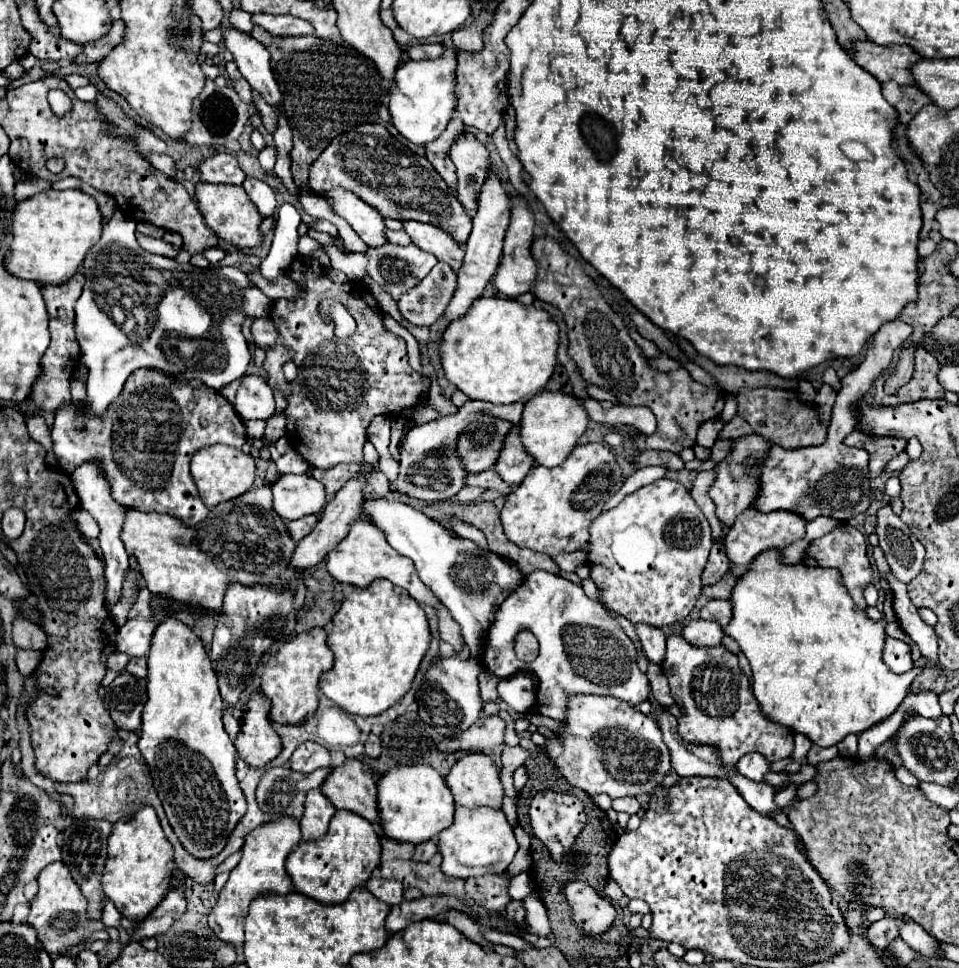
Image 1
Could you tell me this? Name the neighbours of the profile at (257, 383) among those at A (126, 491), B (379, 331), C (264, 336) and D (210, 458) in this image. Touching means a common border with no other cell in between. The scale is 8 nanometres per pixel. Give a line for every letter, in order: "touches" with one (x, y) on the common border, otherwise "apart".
A: touches (237, 413)
B: touches (266, 380)
C: apart
D: apart

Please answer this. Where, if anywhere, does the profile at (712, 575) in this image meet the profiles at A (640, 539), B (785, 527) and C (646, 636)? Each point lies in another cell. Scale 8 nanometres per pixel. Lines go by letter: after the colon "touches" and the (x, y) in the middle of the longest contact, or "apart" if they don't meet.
A: touches (706, 564)
B: touches (725, 551)
C: apart

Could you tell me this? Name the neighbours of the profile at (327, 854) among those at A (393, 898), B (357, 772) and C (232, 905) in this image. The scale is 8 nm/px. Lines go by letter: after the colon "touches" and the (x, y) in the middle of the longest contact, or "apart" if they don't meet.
A: touches (368, 879)
B: touches (358, 815)
C: touches (286, 868)

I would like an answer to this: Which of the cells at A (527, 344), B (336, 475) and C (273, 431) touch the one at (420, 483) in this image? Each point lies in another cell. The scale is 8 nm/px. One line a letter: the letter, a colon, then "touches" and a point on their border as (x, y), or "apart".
A: touches (496, 403)
B: apart
C: apart

